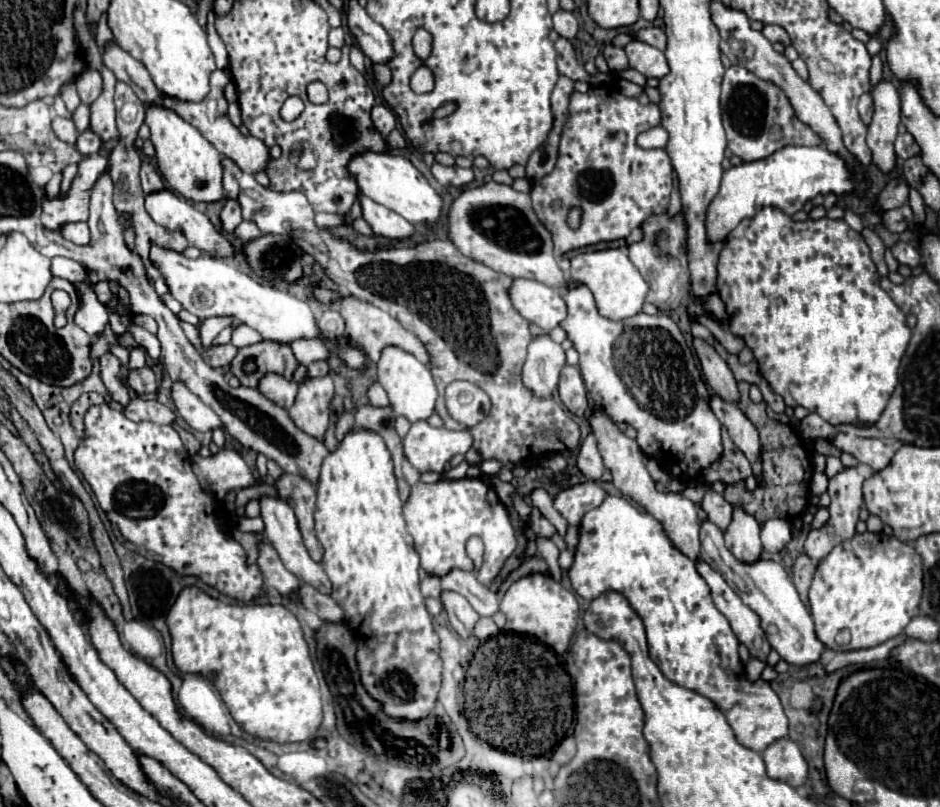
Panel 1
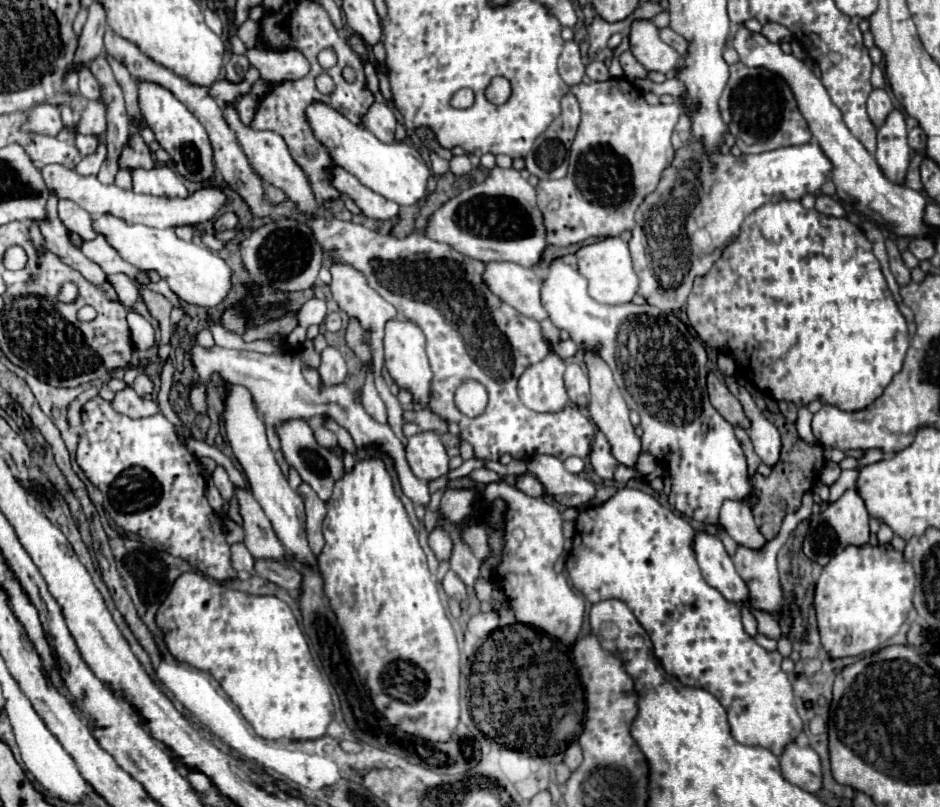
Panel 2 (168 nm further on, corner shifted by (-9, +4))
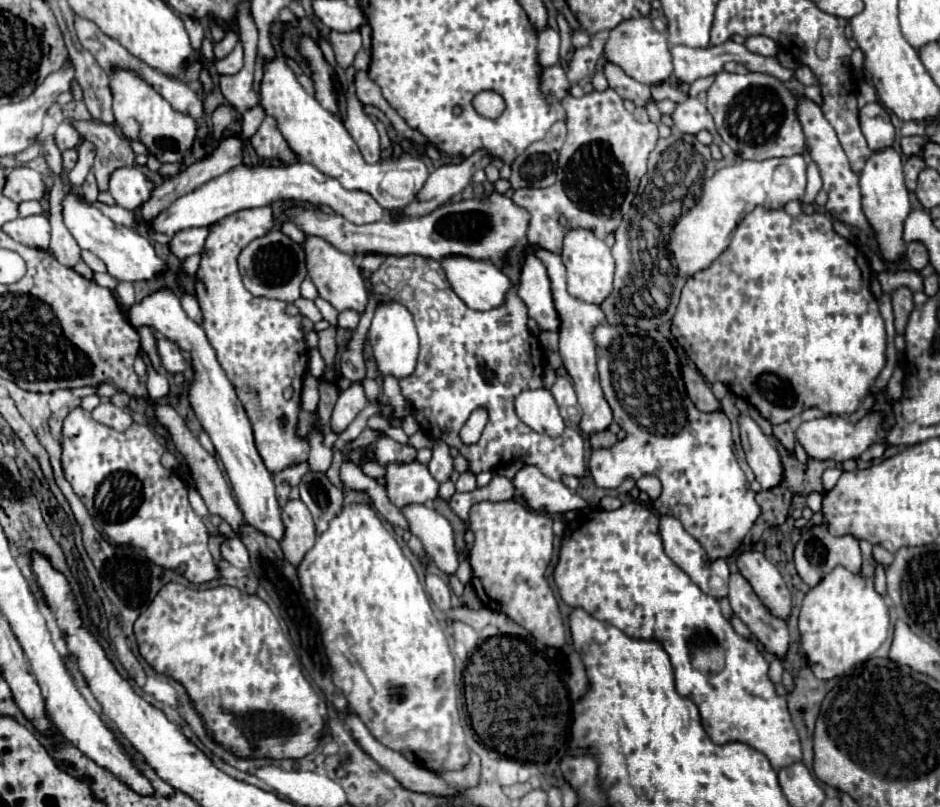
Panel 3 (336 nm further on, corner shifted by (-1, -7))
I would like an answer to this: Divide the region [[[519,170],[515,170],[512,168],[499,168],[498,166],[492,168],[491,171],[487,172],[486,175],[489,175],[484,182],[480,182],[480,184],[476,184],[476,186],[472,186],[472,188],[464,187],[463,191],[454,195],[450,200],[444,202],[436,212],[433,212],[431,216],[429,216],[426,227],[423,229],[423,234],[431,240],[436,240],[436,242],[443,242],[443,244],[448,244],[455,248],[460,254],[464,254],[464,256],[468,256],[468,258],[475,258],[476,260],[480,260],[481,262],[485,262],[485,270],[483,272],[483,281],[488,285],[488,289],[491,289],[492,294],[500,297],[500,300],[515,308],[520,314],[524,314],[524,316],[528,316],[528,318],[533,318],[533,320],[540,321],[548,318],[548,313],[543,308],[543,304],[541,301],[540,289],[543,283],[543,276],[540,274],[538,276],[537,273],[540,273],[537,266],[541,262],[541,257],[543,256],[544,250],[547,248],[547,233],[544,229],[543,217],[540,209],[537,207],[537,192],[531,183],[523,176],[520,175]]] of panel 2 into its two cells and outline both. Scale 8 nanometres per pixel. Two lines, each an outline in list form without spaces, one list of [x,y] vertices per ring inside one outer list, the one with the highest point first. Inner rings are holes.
[[[498,166],[492,168],[491,171],[487,172],[486,175],[489,175],[484,182],[480,182],[480,184],[476,184],[476,186],[472,186],[472,188],[464,187],[463,191],[454,195],[450,200],[444,202],[436,212],[433,212],[431,216],[429,216],[426,227],[423,229],[423,234],[431,240],[436,240],[436,242],[443,242],[443,244],[448,244],[455,248],[460,254],[464,254],[464,256],[468,256],[468,258],[475,258],[476,260],[480,260],[481,262],[513,262],[515,264],[520,264],[520,266],[525,267],[535,267],[537,268],[538,264],[541,262],[541,257],[543,256],[544,250],[547,248],[547,233],[544,229],[543,217],[540,209],[537,207],[537,192],[531,183],[523,176],[520,175],[519,170],[515,170],[512,168],[499,168]]]
[[[513,262],[485,263],[483,281],[492,294],[515,308],[520,314],[540,321],[548,318],[543,308],[540,289],[543,276],[538,268],[520,266]]]

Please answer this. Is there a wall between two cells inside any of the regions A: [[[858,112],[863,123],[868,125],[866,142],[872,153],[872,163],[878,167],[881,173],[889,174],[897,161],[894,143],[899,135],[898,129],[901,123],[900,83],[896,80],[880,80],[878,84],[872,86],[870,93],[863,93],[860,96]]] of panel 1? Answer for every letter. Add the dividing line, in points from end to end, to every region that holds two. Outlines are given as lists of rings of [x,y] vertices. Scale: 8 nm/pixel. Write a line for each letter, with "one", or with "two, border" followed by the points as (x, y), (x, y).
A: two, border (870, 92), (873, 113), (871, 121), (867, 124)

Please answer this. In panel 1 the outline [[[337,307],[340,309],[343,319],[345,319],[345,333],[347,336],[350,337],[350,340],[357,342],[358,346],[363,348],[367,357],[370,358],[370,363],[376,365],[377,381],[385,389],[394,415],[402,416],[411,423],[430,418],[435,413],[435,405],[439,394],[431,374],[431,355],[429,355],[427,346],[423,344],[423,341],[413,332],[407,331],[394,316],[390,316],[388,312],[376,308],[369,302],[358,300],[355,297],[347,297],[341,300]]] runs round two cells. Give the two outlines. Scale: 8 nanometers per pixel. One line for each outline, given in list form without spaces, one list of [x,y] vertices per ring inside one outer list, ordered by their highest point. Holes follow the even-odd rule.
[[[355,297],[344,298],[337,307],[340,309],[343,319],[345,319],[345,333],[350,337],[350,340],[357,342],[358,346],[363,348],[367,357],[370,358],[371,364],[376,364],[379,361],[383,349],[388,348],[388,346],[395,346],[413,354],[423,365],[431,366],[431,355],[427,351],[427,346],[416,334],[407,331],[399,320],[396,320],[394,316],[390,316],[388,312]]]
[[[395,346],[383,349],[380,359],[375,365],[377,381],[385,389],[394,415],[402,416],[413,423],[427,420],[435,413],[439,394],[430,367],[423,365],[410,352],[405,352]]]

